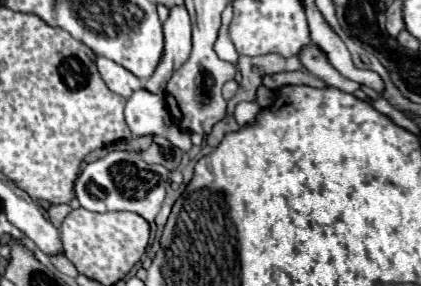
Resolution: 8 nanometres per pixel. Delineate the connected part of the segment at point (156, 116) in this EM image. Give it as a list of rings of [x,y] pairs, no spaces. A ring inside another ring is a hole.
[[[137,90],[127,100],[125,106],[125,122],[133,136],[163,136],[173,146],[187,152],[191,148],[189,134],[177,128],[177,124],[165,124],[169,116],[167,102],[161,94],[149,94],[147,90]]]

